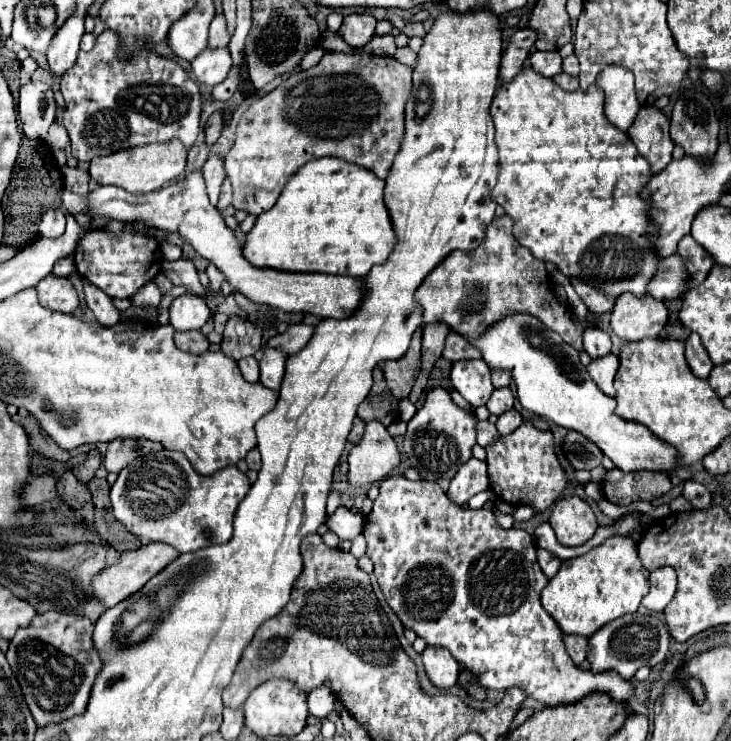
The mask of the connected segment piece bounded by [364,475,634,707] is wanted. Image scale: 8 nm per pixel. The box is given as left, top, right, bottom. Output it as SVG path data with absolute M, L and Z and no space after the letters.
M402 475L396 477L386 477L380 483L380 495L374 501L374 509L372 513L366 517L364 521L364 537L368 541L368 551L366 555L372 559L374 563L374 575L378 579L378 585L390 605L390 609L398 615L398 619L402 621L402 625L406 629L416 631L416 635L420 639L426 641L426 645L438 645L444 647L452 653L454 659L458 659L460 665L464 665L474 679L478 681L480 687L488 689L488 691L502 691L506 693L512 687L522 689L530 699L542 703L544 707L558 707L558 705L570 705L570 703L578 703L584 697L592 695L592 693L606 693L610 695L614 701L618 703L628 703L630 697L634 697L634 685L628 679L622 679L616 671L604 671L604 673L594 673L590 669L580 669L578 665L574 665L574 661L570 659L570 655L566 653L564 647L564 633L558 627L558 623L554 623L554 619L544 611L544 607L540 605L540 591L546 587L546 575L542 573L538 561L536 561L536 543L532 539L532 535L520 527L512 527L512 529L502 529L494 517L494 513L490 509L462 509L456 503L452 503L446 493L436 485L436 483L426 483L426 481L408 481Z

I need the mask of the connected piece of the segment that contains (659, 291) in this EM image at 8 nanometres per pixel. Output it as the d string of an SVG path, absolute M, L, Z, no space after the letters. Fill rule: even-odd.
M676 253L672 257L664 257L658 275L650 281L650 295L654 299L680 299L690 287L690 273L682 263L682 257Z

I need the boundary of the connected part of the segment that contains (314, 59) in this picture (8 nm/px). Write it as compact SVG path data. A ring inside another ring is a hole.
M316 47L314 51L310 51L304 59L302 59L302 63L300 63L300 69L310 69L310 67L314 67L318 61L320 61L320 57L324 55L324 49L322 47Z

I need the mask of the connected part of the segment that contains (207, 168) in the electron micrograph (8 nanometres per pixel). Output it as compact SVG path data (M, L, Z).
M216 155L208 157L206 165L202 167L202 175L204 175L204 181L206 181L206 191L208 191L209 201L216 207L220 195L220 185L222 185L222 181L226 177L222 159L216 157Z

